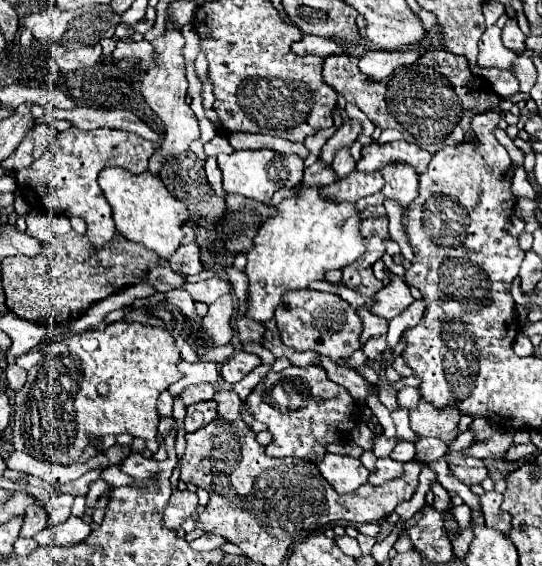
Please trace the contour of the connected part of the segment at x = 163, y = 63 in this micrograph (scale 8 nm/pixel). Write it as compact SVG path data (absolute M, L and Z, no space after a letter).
M167 26L165 36L159 36L157 40L153 40L153 48L155 48L155 60L157 66L151 68L143 82L141 82L141 94L145 96L149 108L165 122L165 134L163 134L163 142L161 146L155 150L155 154L149 158L149 172L151 174L159 174L159 170L163 168L163 164L169 158L177 158L181 154L185 154L189 150L189 144L193 140L199 138L199 122L197 116L193 114L193 110L185 104L185 92L187 92L187 80L185 80L185 68L183 68L183 56L181 56L181 46L183 46L183 36L179 30L171 30Z

